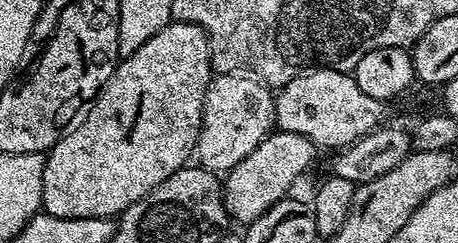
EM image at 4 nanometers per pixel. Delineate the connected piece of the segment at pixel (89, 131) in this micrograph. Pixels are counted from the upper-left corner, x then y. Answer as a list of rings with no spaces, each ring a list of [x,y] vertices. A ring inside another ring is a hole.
[[[172,21],[153,40],[122,59],[113,76],[103,85],[98,98],[57,144],[46,151],[43,164],[42,209],[58,218],[110,218],[122,215],[157,184],[188,165],[203,119],[205,92],[209,88],[211,45],[203,27]]]

